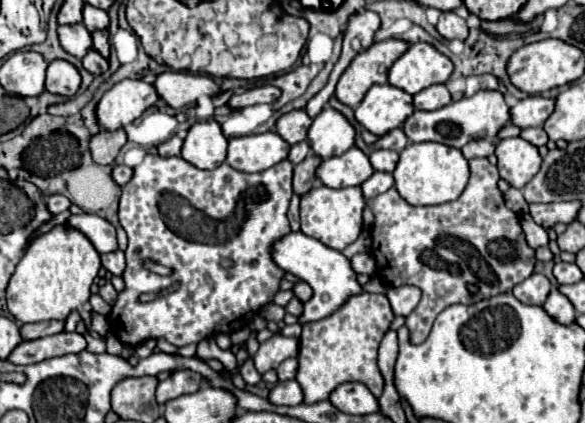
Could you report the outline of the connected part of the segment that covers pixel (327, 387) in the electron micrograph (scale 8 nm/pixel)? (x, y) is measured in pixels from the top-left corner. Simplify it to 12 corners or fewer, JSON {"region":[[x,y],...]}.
{"region":[[363,293],[303,323],[297,381],[311,405],[347,381],[379,399],[377,349],[395,315]]}

